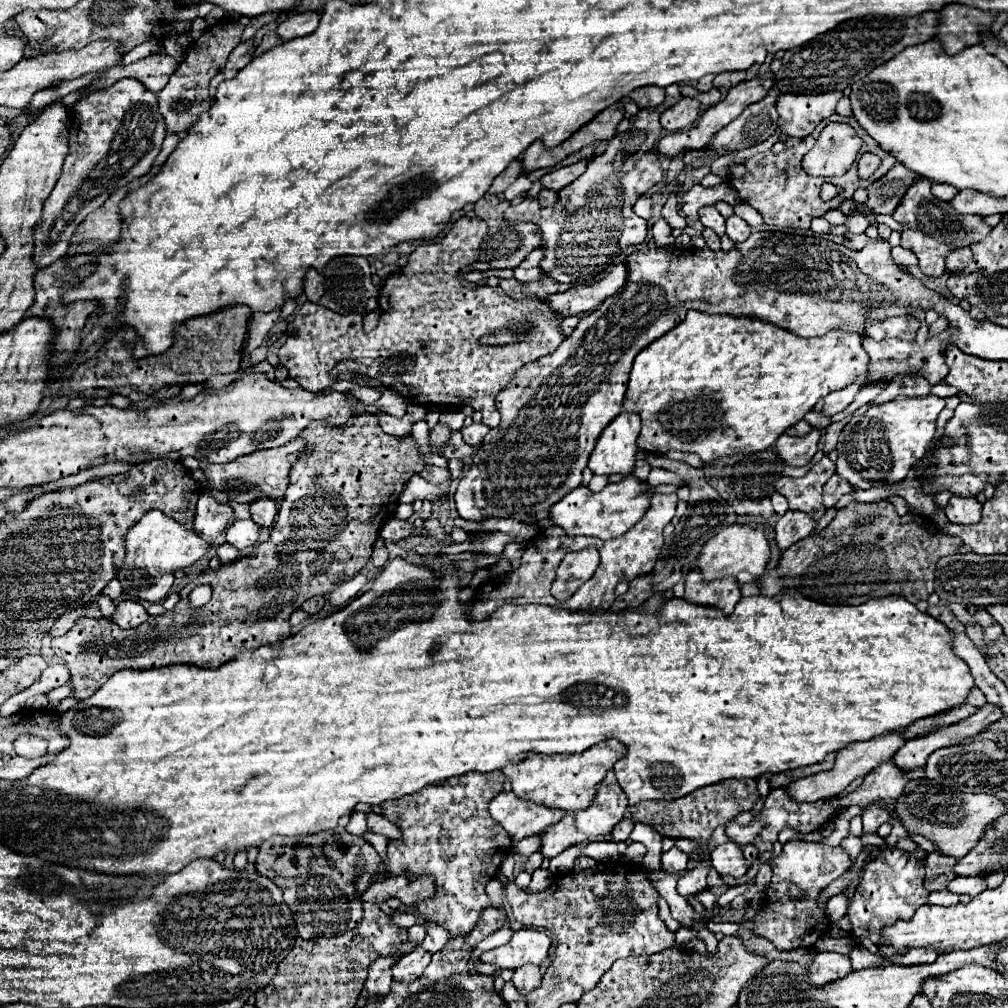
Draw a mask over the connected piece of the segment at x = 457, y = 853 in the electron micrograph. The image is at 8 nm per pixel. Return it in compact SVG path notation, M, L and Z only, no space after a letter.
M502 771L464 773L464 777L452 777L440 785L430 785L414 795L380 805L382 815L402 831L400 839L388 841L384 873L388 877L432 877L436 883L434 897L418 899L416 911L422 919L448 929L452 937L470 933L480 911L492 905L484 887L494 879L512 845L508 833L488 813L488 803L502 791L504 781L506 775Z

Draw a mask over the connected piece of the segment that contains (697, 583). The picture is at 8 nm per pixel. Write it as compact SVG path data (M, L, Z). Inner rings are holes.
M690 569L686 573L684 597L698 605L716 605L724 613L732 613L734 605L740 601L740 585L734 577L724 577L716 581L700 579L700 569Z

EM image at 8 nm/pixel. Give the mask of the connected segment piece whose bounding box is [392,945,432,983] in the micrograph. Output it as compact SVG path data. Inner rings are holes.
M418 945L414 951L402 955L400 961L394 963L392 975L394 975L394 979L404 981L404 983L414 981L414 979L418 979L424 973L424 969L428 967L430 959L432 959L432 955L428 951L424 951L422 945Z

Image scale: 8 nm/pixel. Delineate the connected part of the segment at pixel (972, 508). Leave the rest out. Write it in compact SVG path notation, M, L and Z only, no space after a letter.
M950 497L944 513L950 519L950 523L972 525L980 521L982 505L976 501L976 497Z

